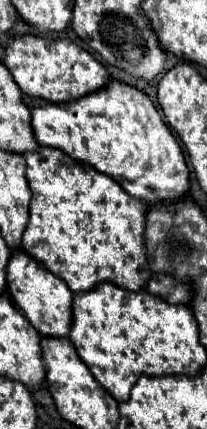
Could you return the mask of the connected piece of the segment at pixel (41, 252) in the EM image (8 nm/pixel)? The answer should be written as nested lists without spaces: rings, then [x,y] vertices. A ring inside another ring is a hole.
[[[41,146],[37,152],[25,154],[27,162],[27,182],[33,192],[31,200],[31,216],[29,224],[23,232],[23,250],[33,256],[45,270],[59,276],[69,284],[69,288],[77,292],[89,292],[97,284],[113,282],[119,288],[141,290],[145,288],[151,272],[147,266],[145,252],[145,216],[147,208],[137,198],[123,192],[123,188],[109,176],[97,172],[89,164],[79,164],[71,160],[65,152],[57,148]]]

